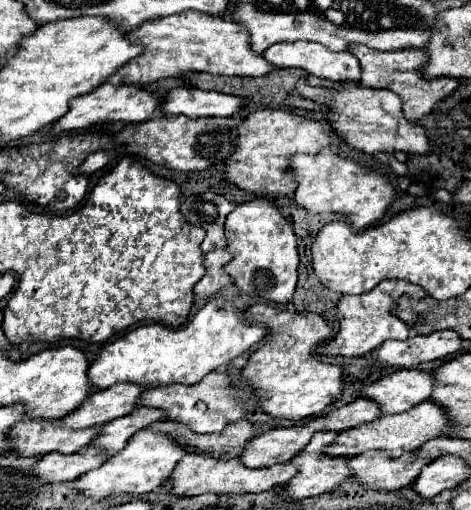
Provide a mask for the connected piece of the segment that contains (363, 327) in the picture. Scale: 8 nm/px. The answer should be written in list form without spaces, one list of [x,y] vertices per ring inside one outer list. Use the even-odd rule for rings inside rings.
[[[388,279],[378,283],[370,293],[356,295],[356,297],[342,297],[338,303],[338,321],[340,331],[334,339],[318,347],[320,355],[344,355],[344,357],[362,357],[366,353],[372,353],[382,345],[386,339],[408,339],[410,327],[402,323],[402,319],[396,317],[396,307],[400,295],[412,295],[422,299],[426,291],[414,283],[400,281],[400,279]]]

